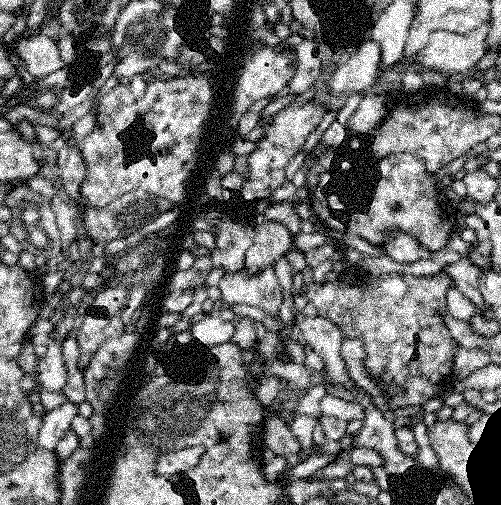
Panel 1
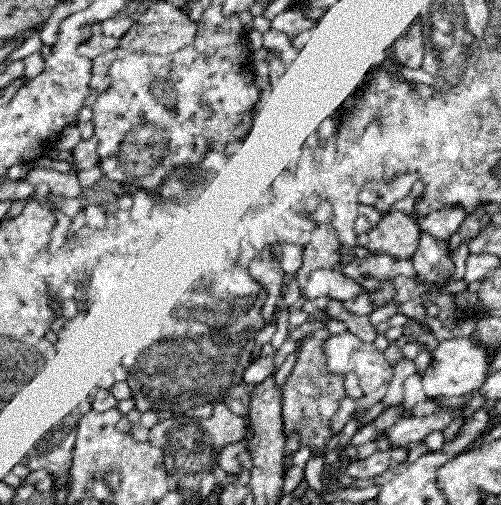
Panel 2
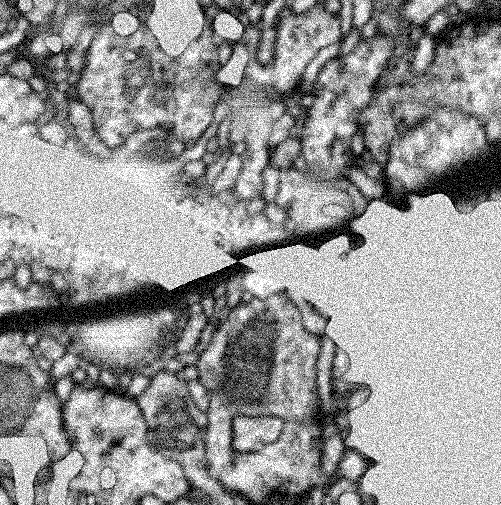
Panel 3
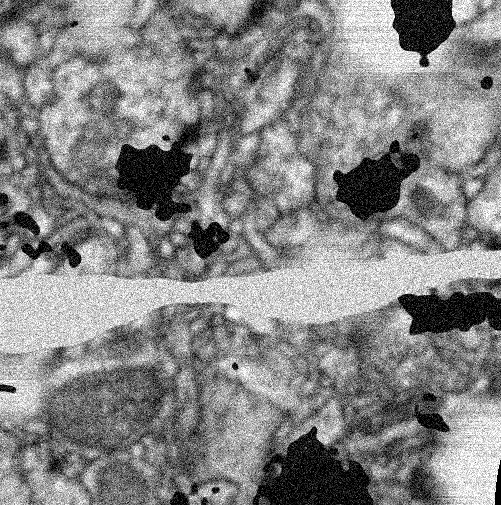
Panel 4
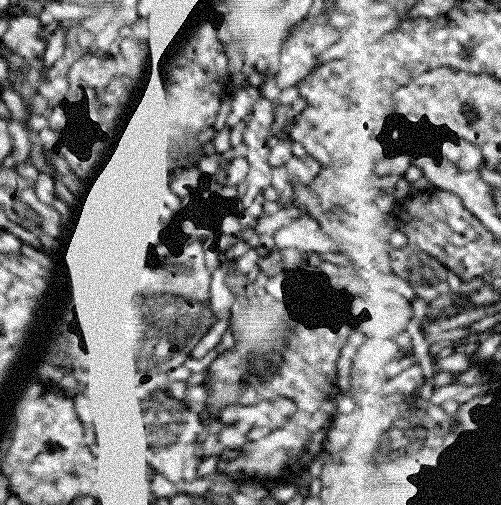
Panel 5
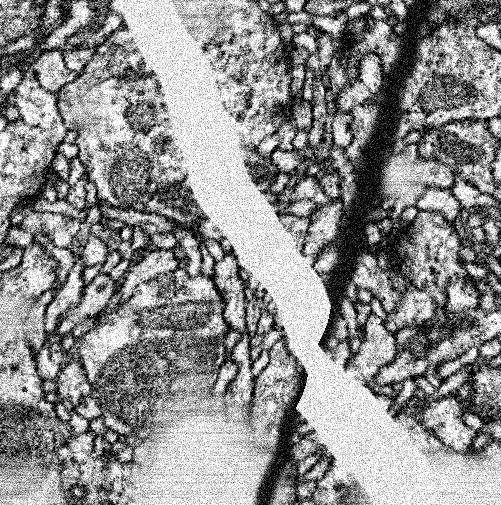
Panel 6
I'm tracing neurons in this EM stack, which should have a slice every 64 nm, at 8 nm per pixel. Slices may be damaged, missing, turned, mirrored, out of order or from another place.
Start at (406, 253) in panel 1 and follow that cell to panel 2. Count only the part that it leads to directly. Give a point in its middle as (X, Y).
(499, 243)

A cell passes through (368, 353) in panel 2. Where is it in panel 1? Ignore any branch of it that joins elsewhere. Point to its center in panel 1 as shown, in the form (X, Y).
(211, 332)

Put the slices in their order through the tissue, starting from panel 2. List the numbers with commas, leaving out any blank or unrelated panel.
2, 6, 4, 5, 3, 1

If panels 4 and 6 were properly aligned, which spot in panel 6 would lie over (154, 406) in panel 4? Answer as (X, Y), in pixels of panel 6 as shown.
(209, 378)

